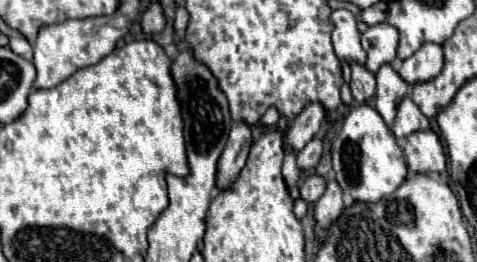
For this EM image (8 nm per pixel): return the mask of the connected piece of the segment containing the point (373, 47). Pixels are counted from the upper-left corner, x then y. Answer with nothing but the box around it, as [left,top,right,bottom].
[362,23,398,73]

